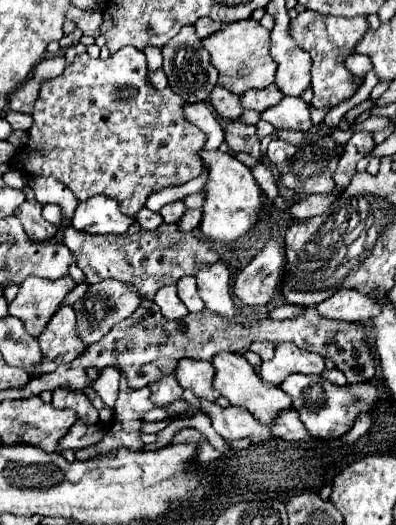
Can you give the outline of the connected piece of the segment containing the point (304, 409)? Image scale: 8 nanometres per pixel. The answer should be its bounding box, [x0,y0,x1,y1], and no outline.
[280,374,380,440]

